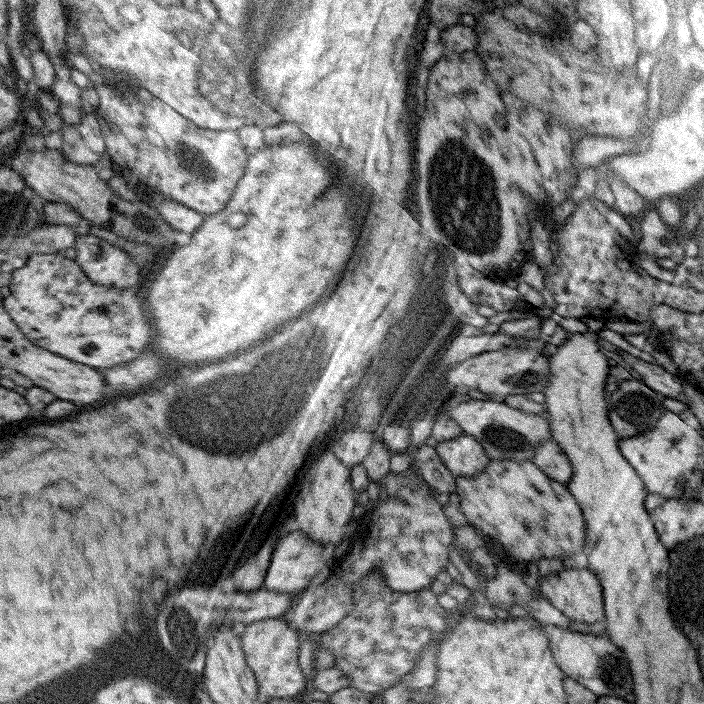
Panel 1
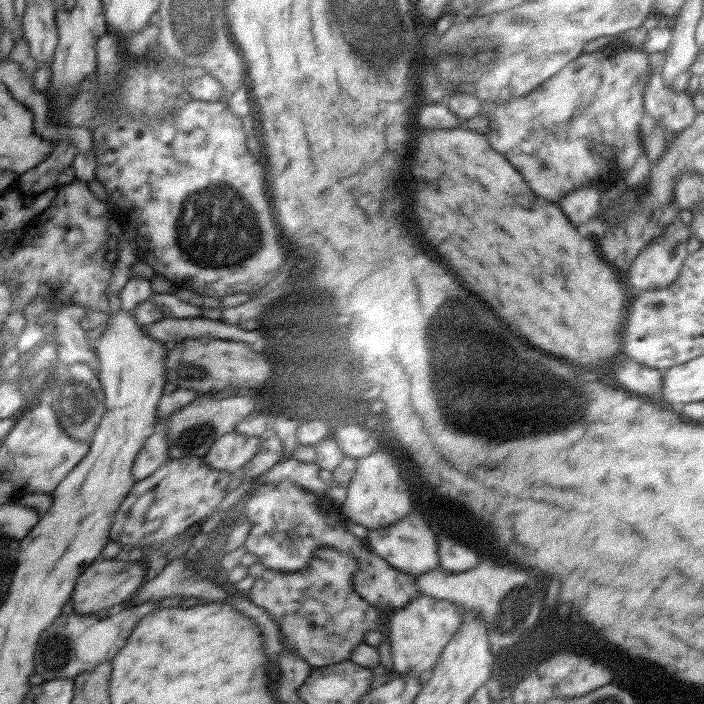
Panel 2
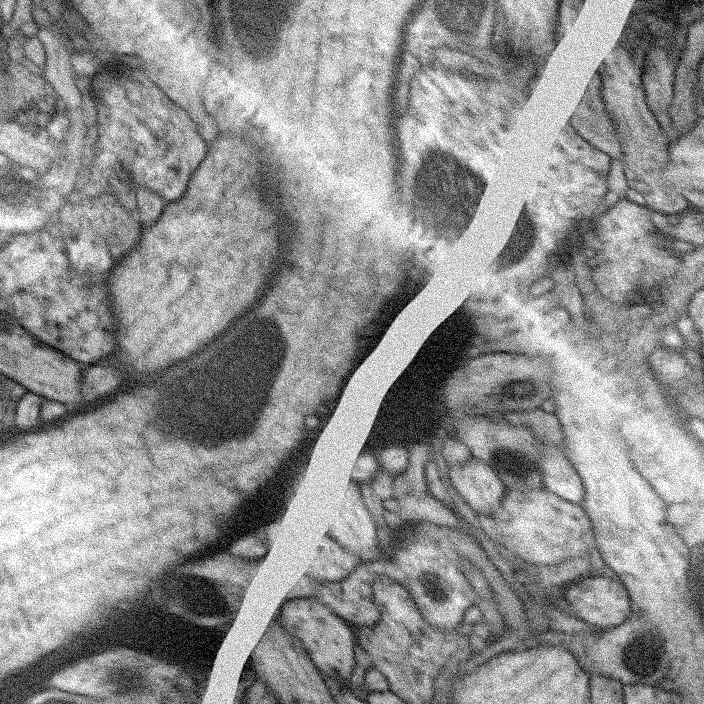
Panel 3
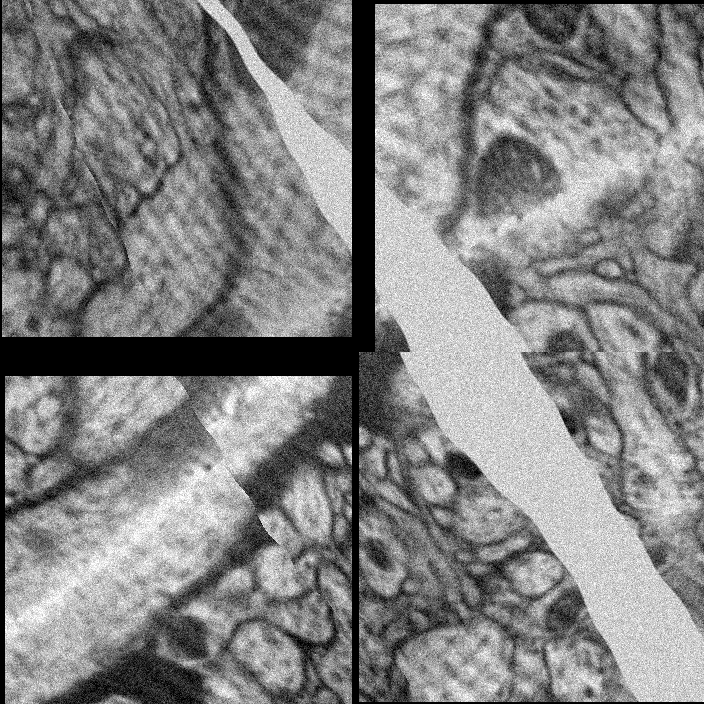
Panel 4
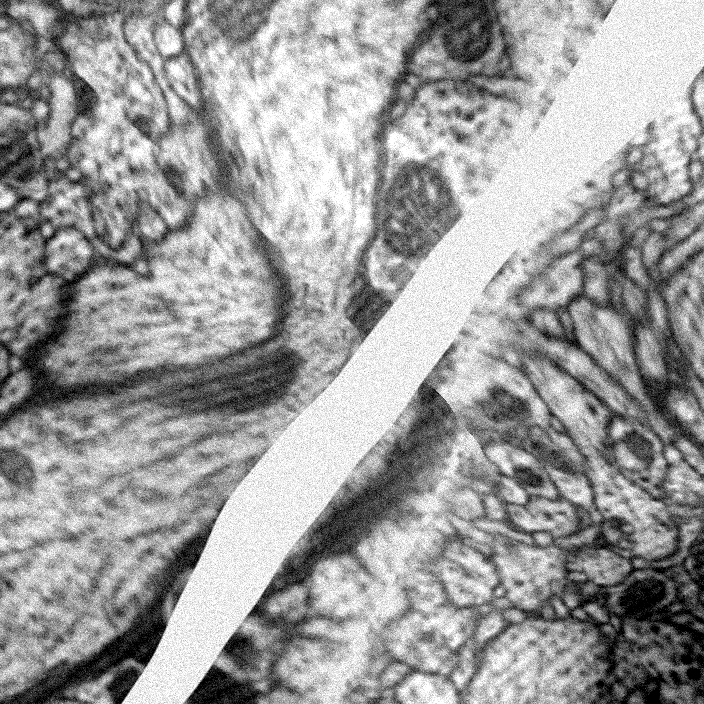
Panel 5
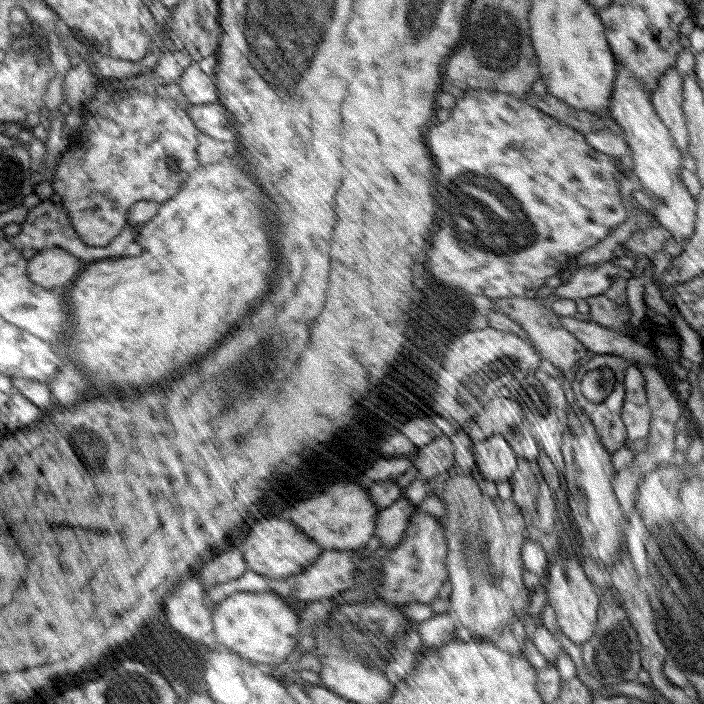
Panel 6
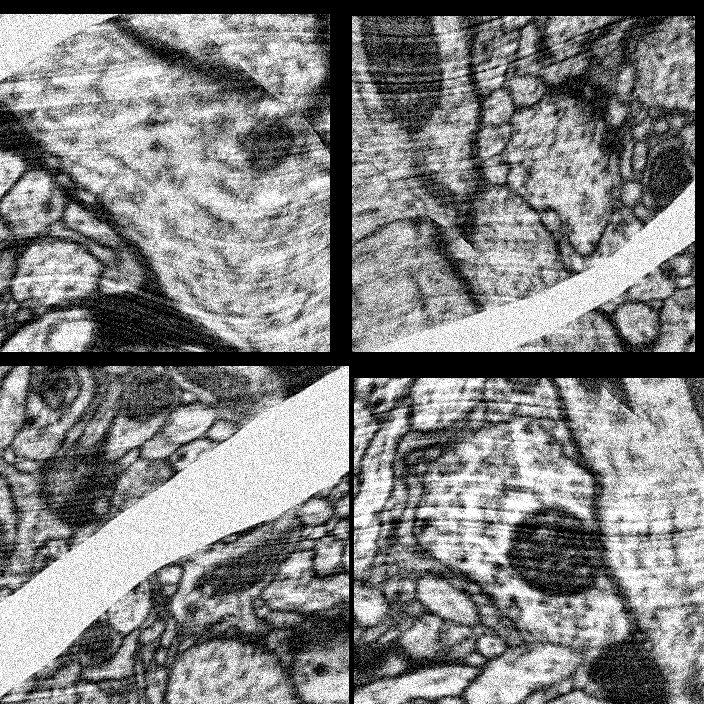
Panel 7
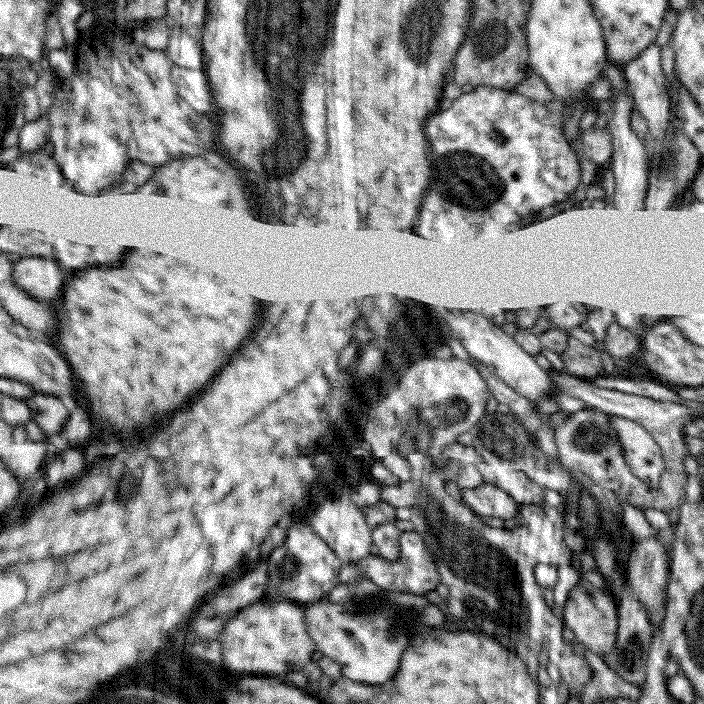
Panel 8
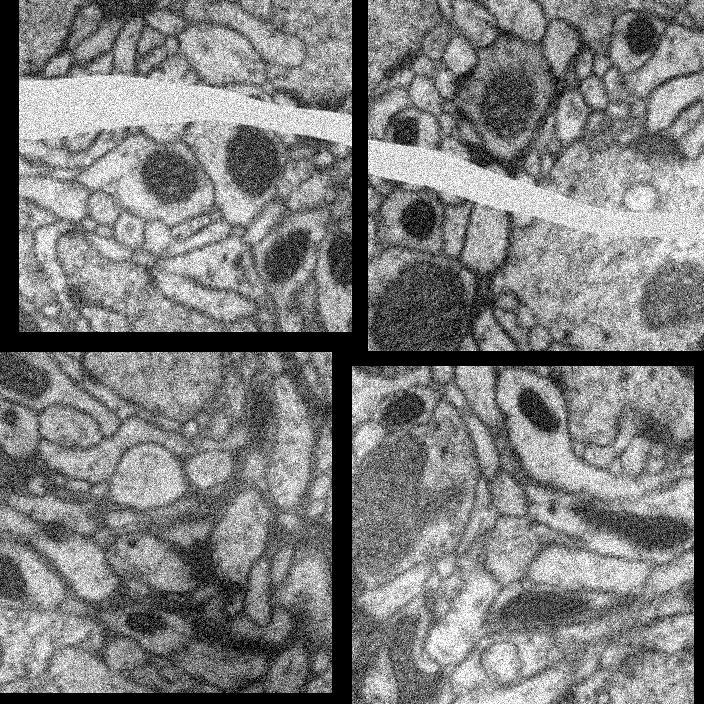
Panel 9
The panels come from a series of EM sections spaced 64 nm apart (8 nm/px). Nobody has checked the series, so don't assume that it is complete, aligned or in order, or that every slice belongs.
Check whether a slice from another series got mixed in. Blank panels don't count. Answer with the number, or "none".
9

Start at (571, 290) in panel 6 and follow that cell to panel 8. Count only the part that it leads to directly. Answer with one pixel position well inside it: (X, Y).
(568, 311)

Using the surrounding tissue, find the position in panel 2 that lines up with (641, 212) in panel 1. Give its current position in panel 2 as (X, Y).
(27, 186)

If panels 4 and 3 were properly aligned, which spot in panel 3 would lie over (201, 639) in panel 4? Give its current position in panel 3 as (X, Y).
(222, 599)

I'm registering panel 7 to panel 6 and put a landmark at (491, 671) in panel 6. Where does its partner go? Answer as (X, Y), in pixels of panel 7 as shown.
(204, 662)

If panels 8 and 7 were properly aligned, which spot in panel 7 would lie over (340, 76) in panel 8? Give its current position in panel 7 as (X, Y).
(363, 107)

